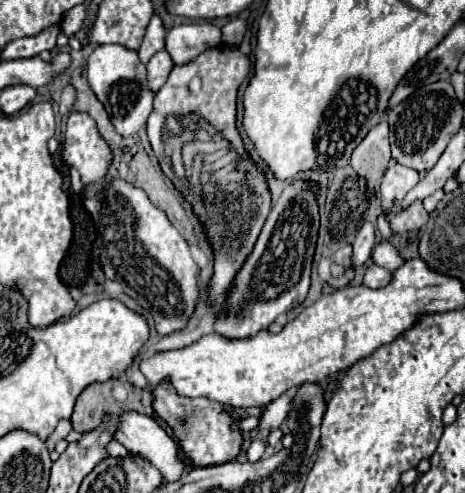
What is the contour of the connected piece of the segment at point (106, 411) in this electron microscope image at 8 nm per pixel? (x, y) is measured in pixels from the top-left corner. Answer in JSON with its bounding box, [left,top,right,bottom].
[70,378,158,432]

